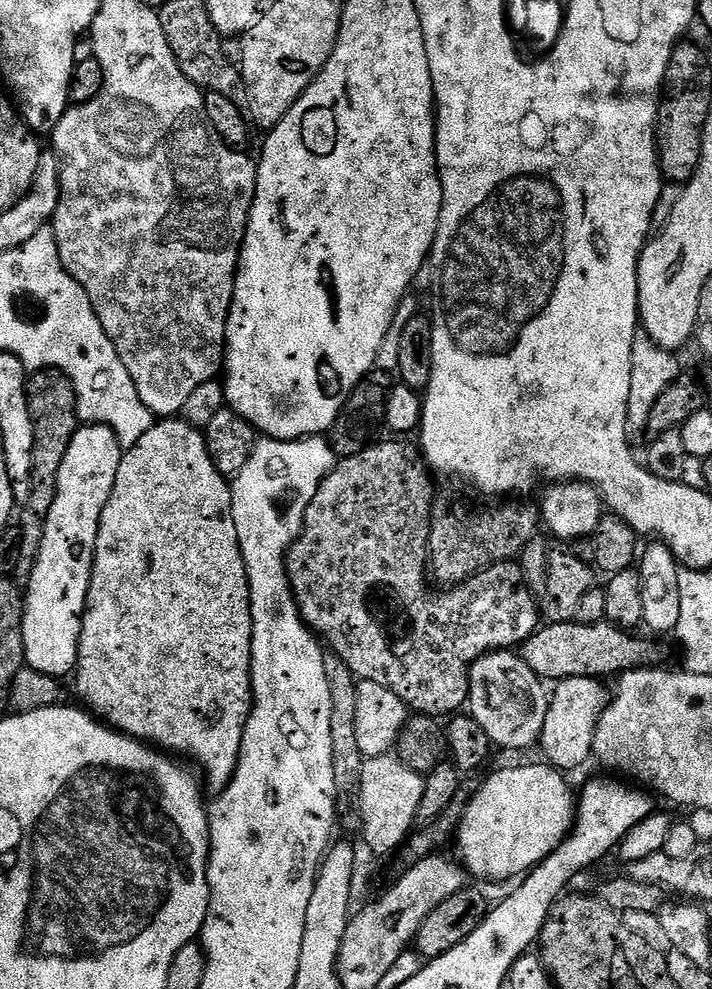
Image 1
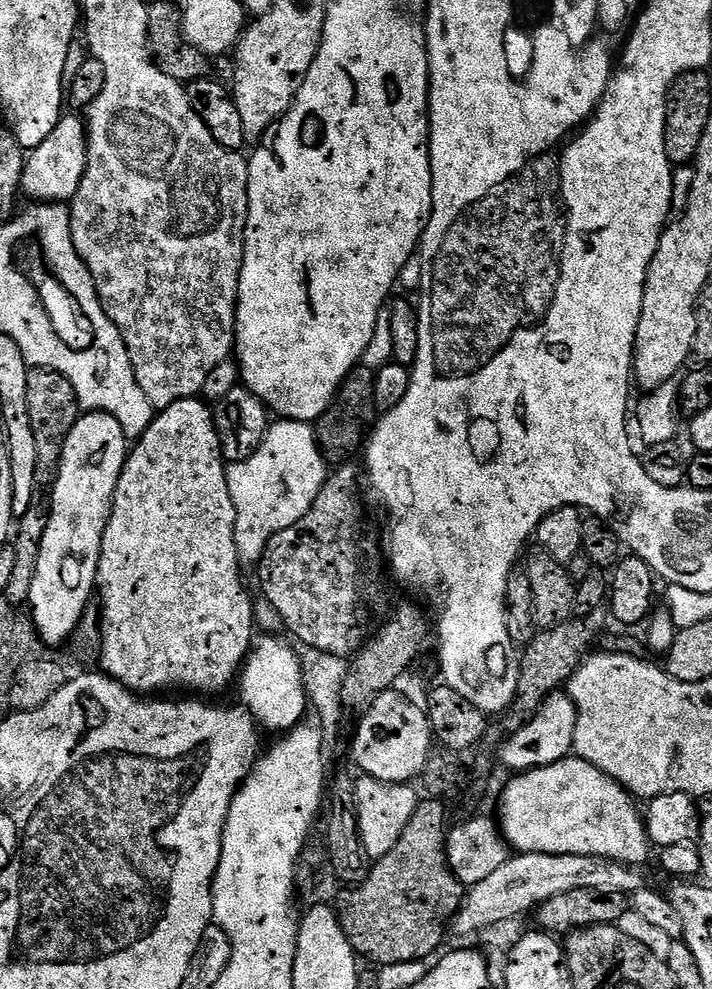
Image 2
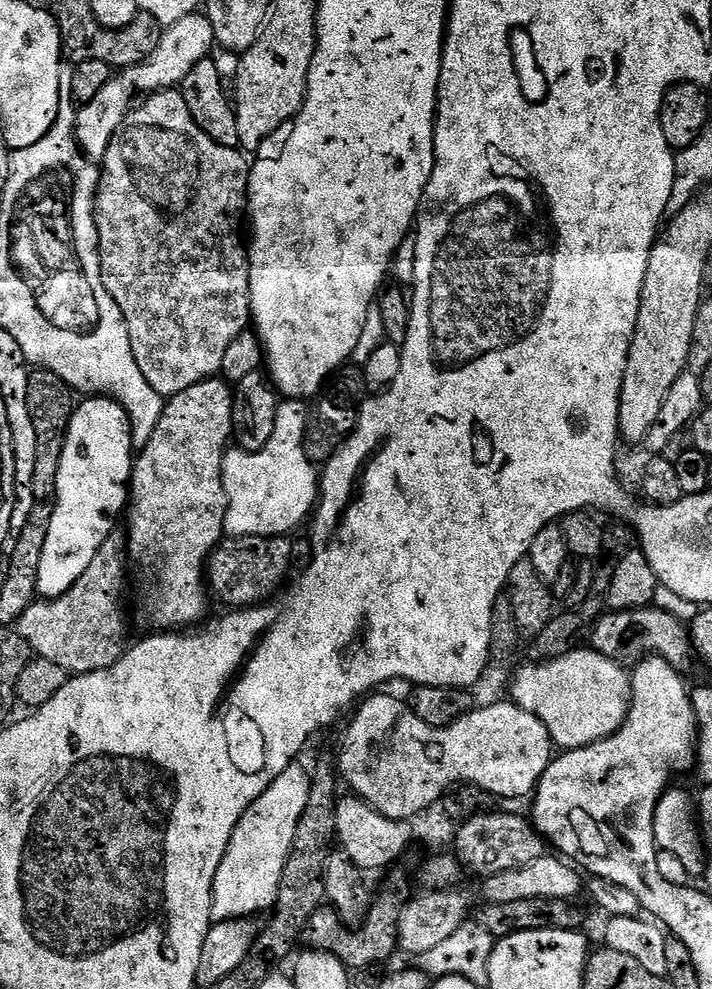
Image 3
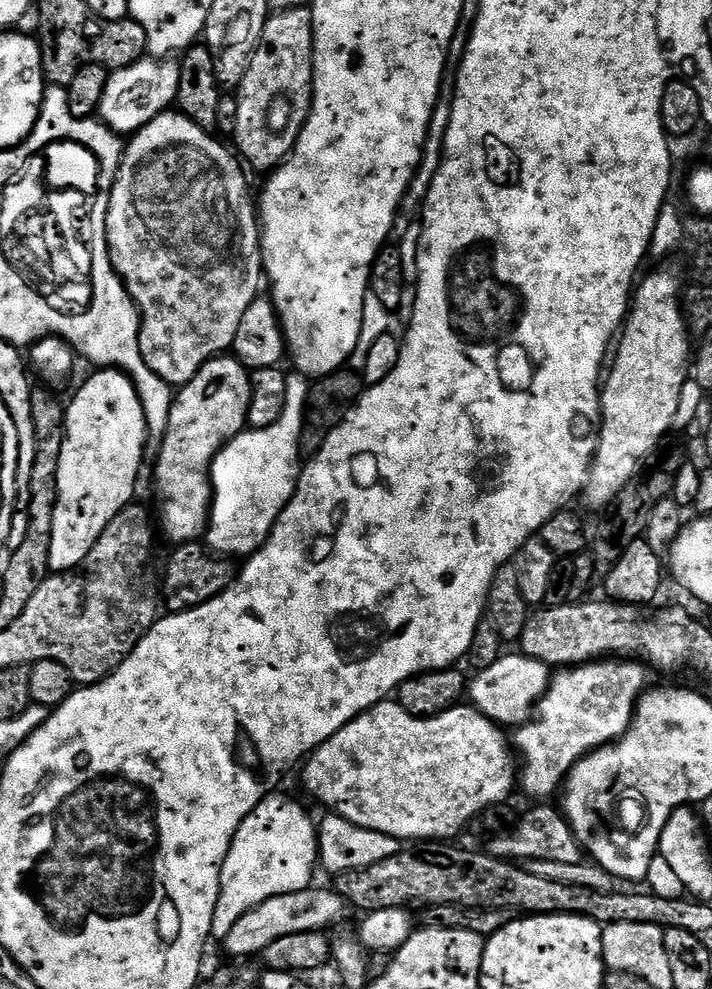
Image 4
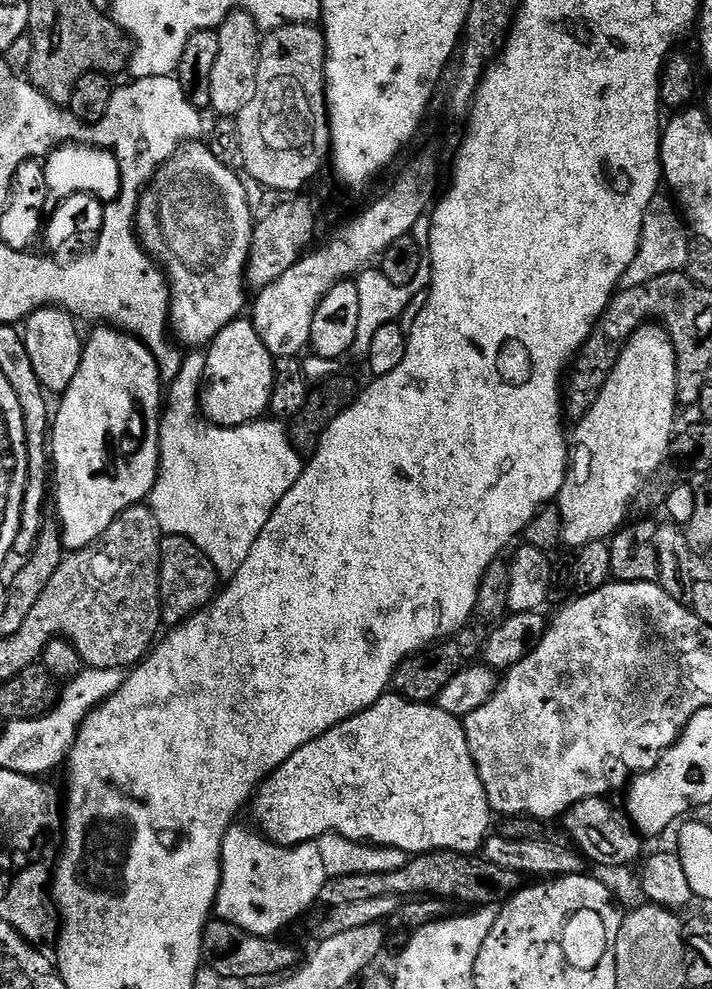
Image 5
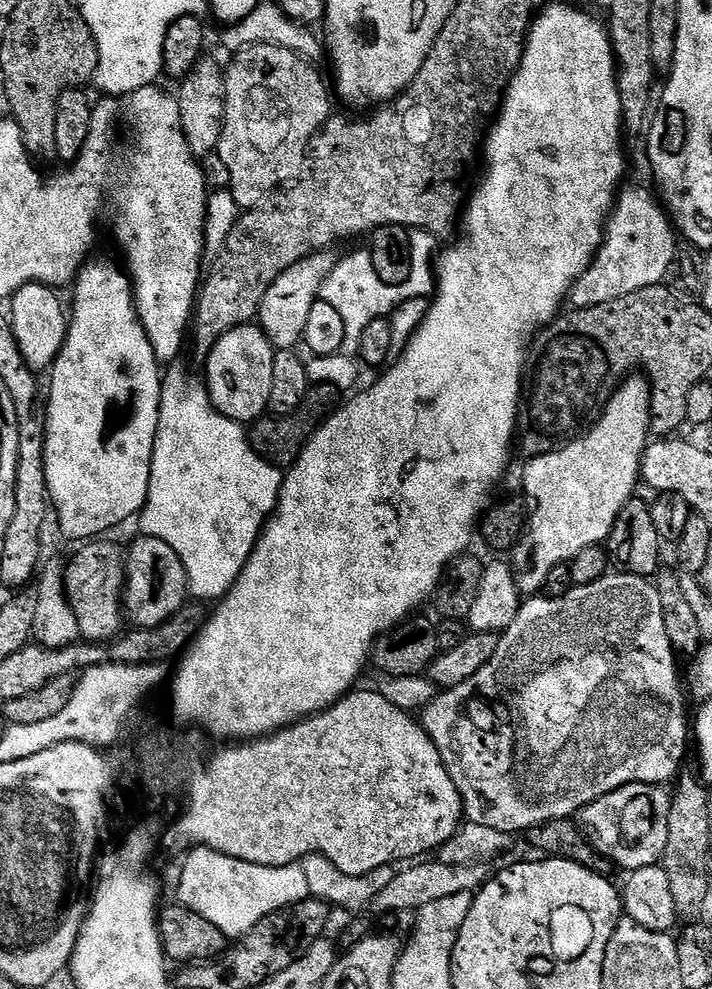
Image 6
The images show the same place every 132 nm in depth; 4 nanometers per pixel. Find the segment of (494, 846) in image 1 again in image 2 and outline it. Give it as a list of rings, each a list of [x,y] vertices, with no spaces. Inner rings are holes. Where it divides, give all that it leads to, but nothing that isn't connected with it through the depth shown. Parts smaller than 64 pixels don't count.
[[[565,758],[511,778],[500,796],[498,823],[504,839],[517,853],[601,856],[633,866],[647,862],[650,841],[645,817],[636,809],[637,801],[598,766]]]

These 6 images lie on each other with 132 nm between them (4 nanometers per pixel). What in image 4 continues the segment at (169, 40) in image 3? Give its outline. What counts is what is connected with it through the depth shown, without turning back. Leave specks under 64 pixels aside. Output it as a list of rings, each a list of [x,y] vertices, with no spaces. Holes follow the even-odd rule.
[[[145,58],[137,64],[117,68],[106,82],[98,109],[99,119],[116,133],[136,132],[176,104],[179,81],[180,66],[172,58]]]

